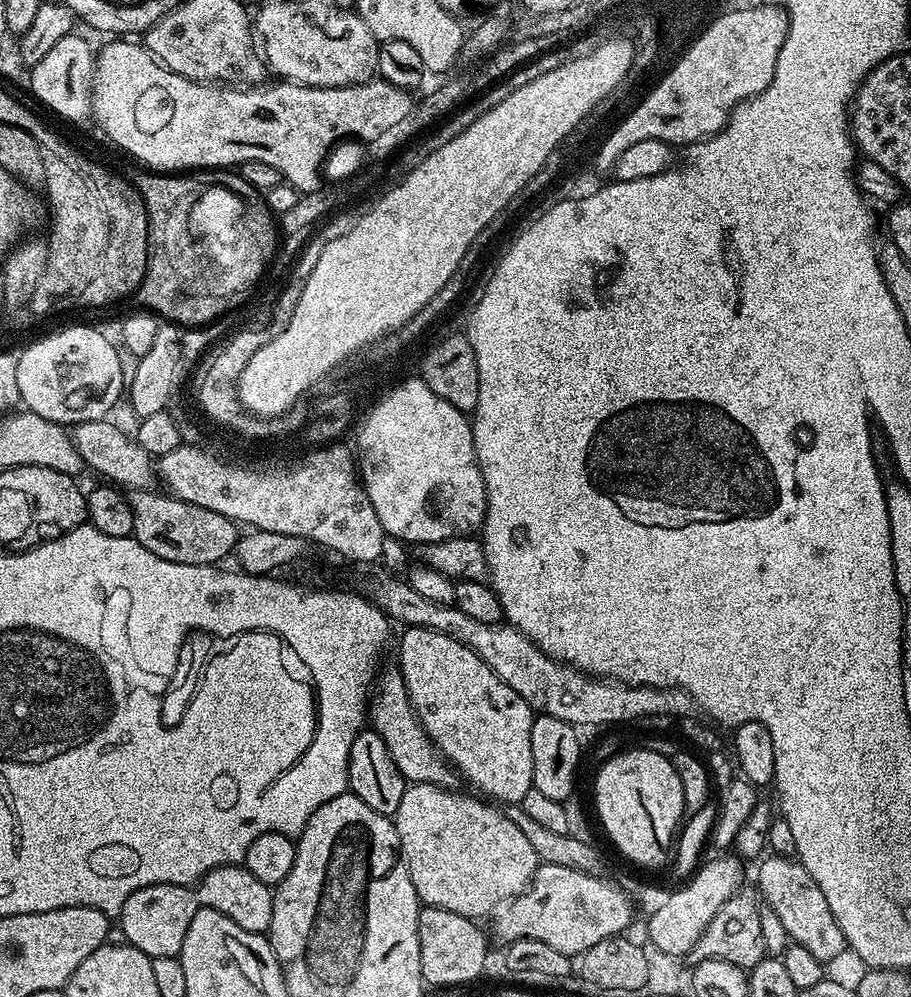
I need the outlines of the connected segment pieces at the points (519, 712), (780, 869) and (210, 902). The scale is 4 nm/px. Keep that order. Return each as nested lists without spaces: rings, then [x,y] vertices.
[[[405,627],[401,632],[404,633],[400,636],[400,661],[398,661],[400,677],[404,680],[404,685],[408,691],[408,697],[412,703],[412,709],[416,711],[417,720],[419,720],[420,725],[424,727],[424,733],[432,739],[433,748],[436,749],[439,755],[444,757],[445,761],[447,761],[463,779],[465,776],[474,787],[481,788],[481,790],[485,792],[485,794],[483,793],[485,797],[493,796],[493,798],[488,798],[491,798],[493,801],[501,800],[501,802],[496,802],[504,806],[519,805],[520,800],[526,798],[528,791],[533,788],[534,754],[530,750],[530,730],[532,729],[532,722],[534,719],[534,710],[532,707],[527,704],[517,692],[510,690],[510,686],[506,686],[506,682],[502,682],[502,678],[498,678],[498,674],[494,670],[490,670],[490,666],[486,666],[486,662],[482,662],[482,658],[479,654],[466,646],[462,646],[462,642],[458,642],[454,638],[450,638],[441,632],[435,632],[433,628]]]
[[[768,854],[756,865],[756,884],[760,887],[759,899],[778,914],[778,919],[785,926],[791,943],[802,946],[822,962],[829,962],[828,960],[846,952],[844,935],[834,914],[830,914],[830,906],[826,906],[822,890],[818,890],[818,882],[810,878],[810,874],[799,860],[791,856]]]
[[[227,864],[204,875],[195,886],[186,884],[155,884],[134,890],[130,898],[118,913],[123,939],[142,950],[148,956],[179,956],[182,950],[182,938],[186,938],[186,929],[190,927],[190,918],[198,914],[200,908],[213,908],[226,918],[238,922],[242,930],[267,933],[272,921],[273,889],[258,882],[247,868]]]

